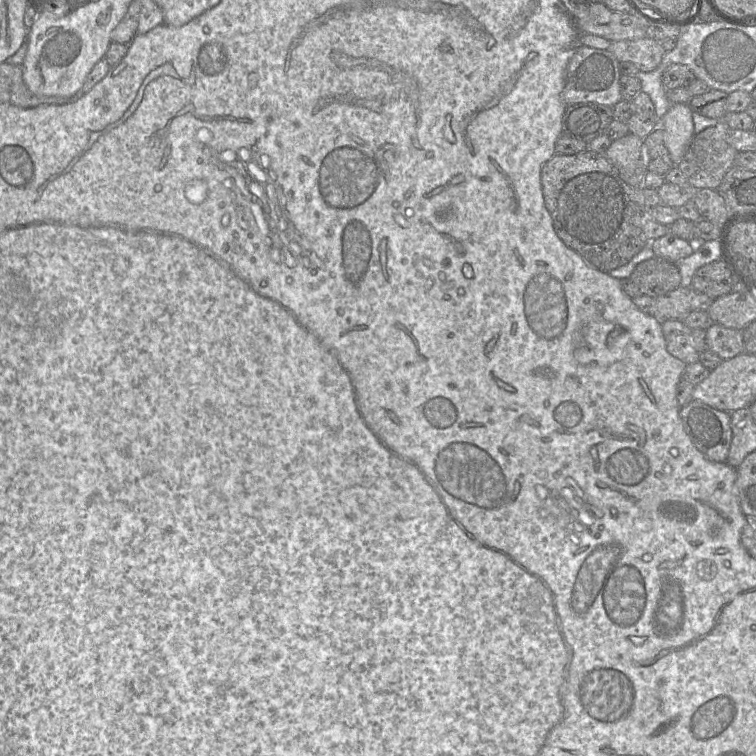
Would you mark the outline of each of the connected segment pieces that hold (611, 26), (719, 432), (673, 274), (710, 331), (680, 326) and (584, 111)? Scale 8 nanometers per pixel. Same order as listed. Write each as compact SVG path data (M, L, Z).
M603 2L591 3L587 14L578 19L583 33L597 35L609 42L647 37L647 20L632 7L628 13L609 10Z
M693 399L679 409L685 432L710 461L726 462L732 440L730 413Z
M652 257L636 265L629 277L640 289L640 294L657 298L681 286L677 263Z
M714 323L706 330L706 333L709 349L722 360L733 358L745 352L742 330Z
M661 320L667 351L686 365L699 361L691 329L683 320Z
M581 103L567 105L562 119L562 135L590 143L603 135L613 121L613 107Z

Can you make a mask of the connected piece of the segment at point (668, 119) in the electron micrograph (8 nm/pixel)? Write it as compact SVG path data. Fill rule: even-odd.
M672 104L657 123L664 132L664 142L670 158L677 166L683 159L694 135L693 111L688 104Z

